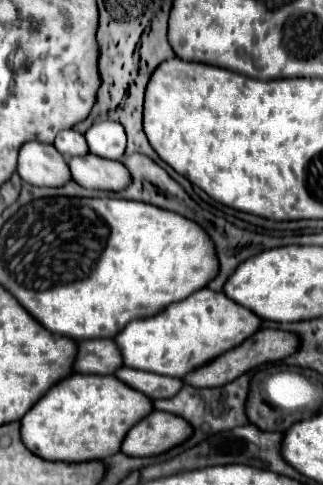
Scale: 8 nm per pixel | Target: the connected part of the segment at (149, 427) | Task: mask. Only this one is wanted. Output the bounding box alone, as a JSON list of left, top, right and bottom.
[120,411,192,457]

